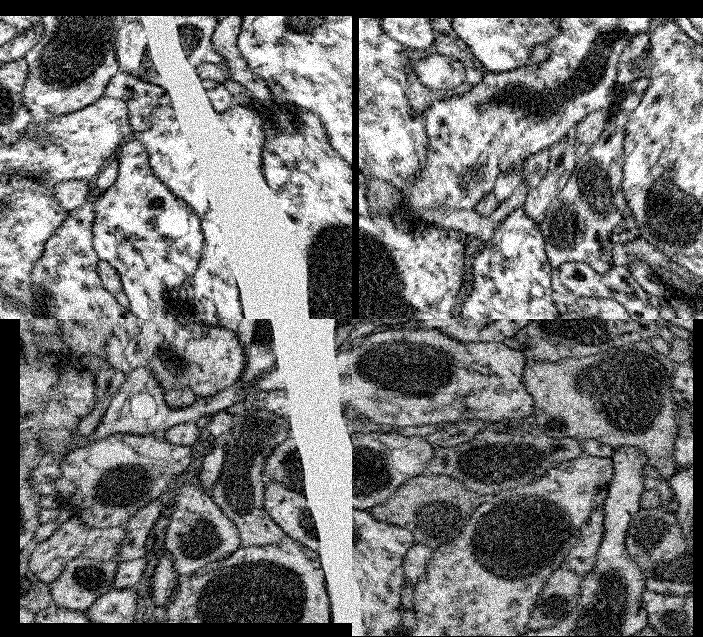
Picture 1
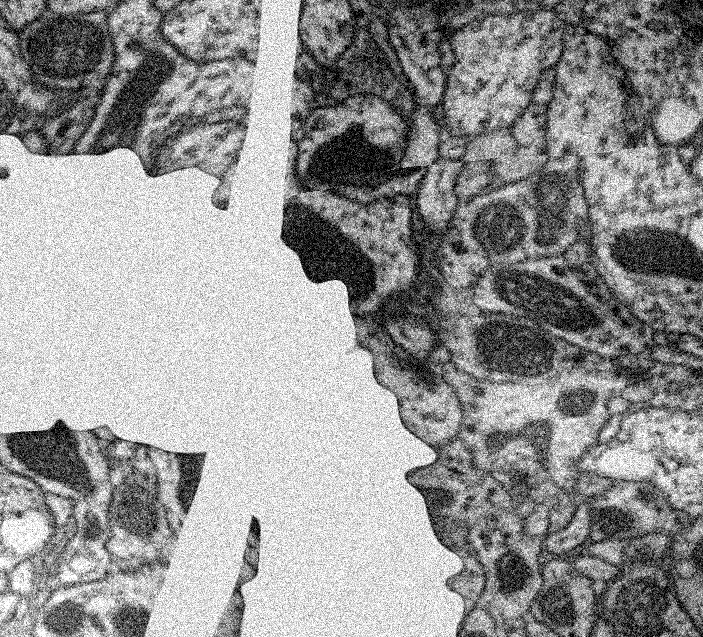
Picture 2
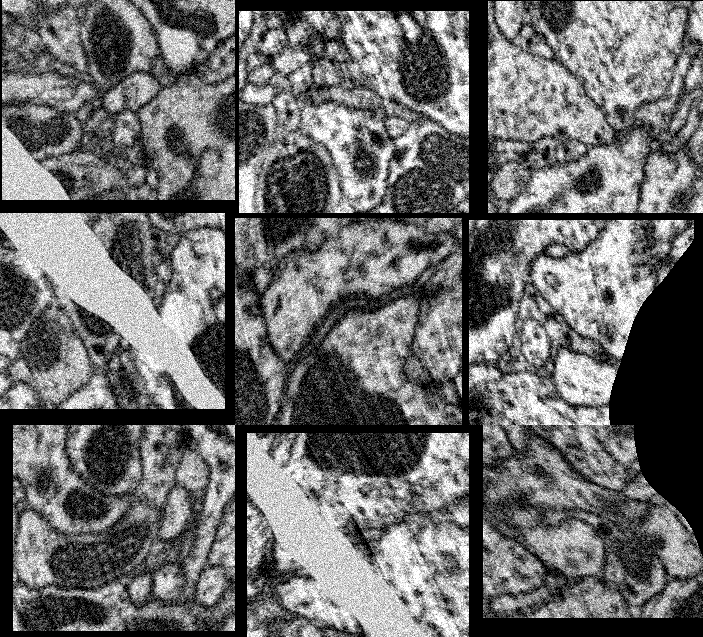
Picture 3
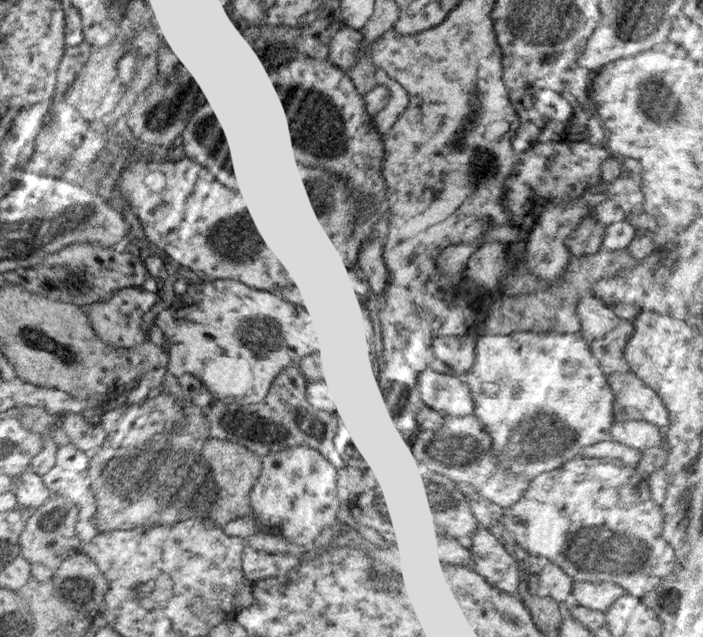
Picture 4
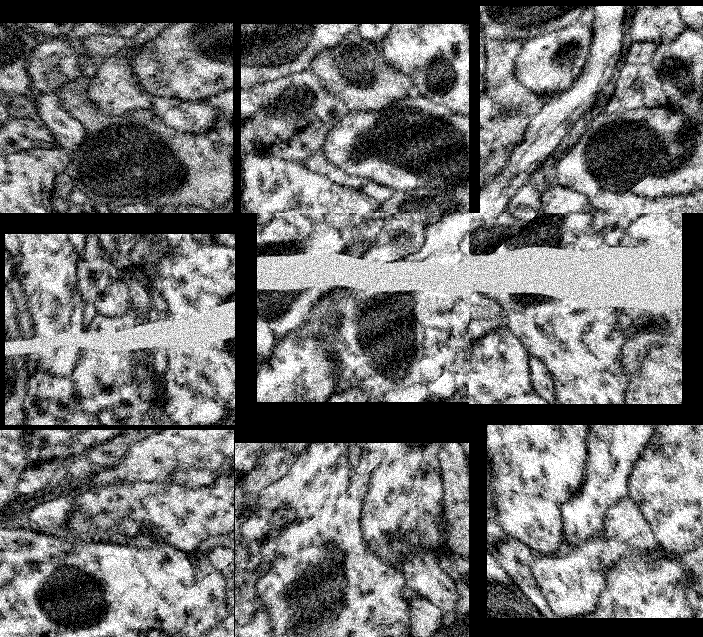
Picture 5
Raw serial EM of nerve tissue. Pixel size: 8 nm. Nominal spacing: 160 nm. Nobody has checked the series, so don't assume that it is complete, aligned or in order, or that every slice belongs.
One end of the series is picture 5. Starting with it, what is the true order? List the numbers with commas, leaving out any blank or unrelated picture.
5, 1, 3, 2, 4

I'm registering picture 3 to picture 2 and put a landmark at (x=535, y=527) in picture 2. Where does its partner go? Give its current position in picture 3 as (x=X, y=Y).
(x=105, y=155)

